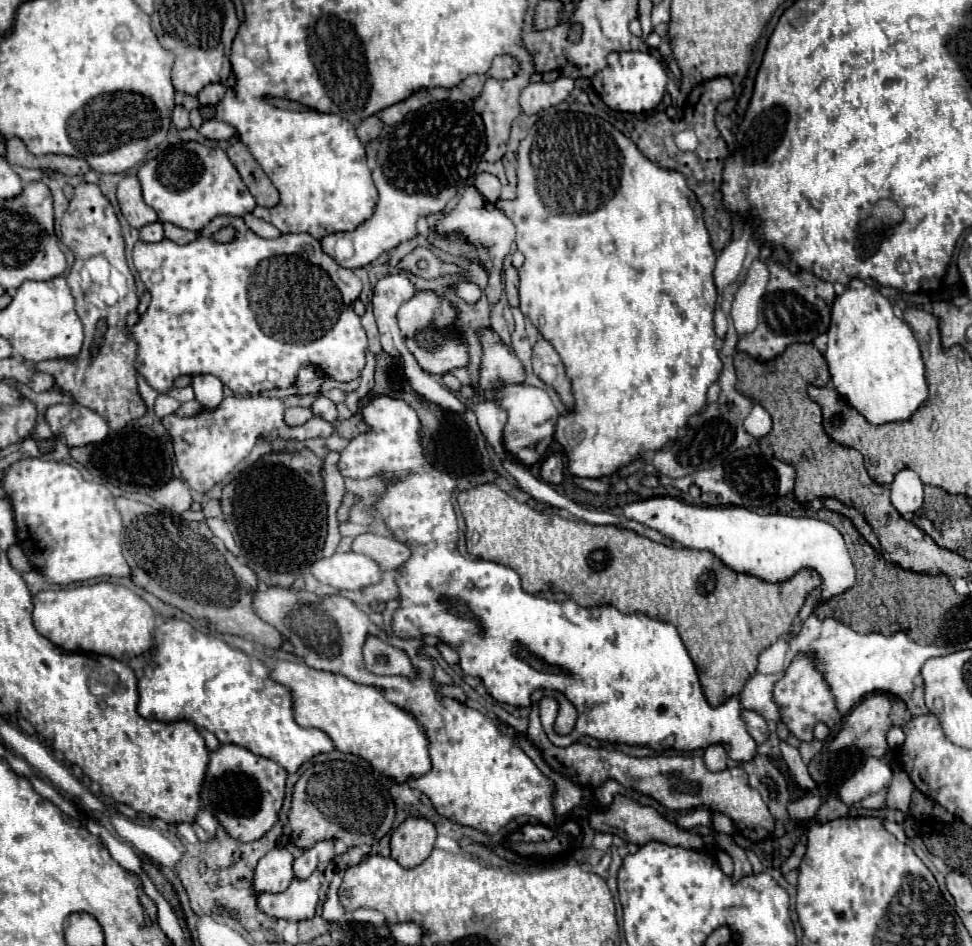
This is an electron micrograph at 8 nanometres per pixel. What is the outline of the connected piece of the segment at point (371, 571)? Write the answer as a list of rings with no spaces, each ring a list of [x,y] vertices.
[[[333,553],[331,557],[317,559],[311,573],[321,583],[335,589],[363,589],[381,581],[379,565],[359,553]]]

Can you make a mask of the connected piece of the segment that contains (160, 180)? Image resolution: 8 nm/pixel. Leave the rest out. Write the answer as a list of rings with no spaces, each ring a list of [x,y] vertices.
[[[201,143],[171,145],[165,151],[161,151],[155,159],[141,165],[137,177],[139,177],[141,187],[143,187],[143,199],[157,213],[159,221],[161,223],[169,221],[169,223],[183,227],[183,229],[189,229],[189,231],[201,231],[217,215],[243,217],[243,215],[251,213],[253,207],[257,205],[253,195],[249,193],[249,189],[245,187],[245,183],[237,175],[237,169],[233,167],[233,163],[229,161],[227,153],[221,147],[205,147]]]

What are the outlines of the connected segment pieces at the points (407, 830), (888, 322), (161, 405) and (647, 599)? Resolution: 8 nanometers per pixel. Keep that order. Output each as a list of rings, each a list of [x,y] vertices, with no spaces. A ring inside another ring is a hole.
[[[405,819],[391,835],[391,857],[405,869],[413,869],[423,863],[435,843],[435,825],[427,819]]]
[[[853,279],[831,307],[825,359],[831,381],[853,409],[869,423],[907,421],[927,399],[925,363],[909,325],[895,317],[891,303],[861,279]]]
[[[159,395],[157,401],[155,401],[155,413],[157,413],[159,419],[173,415],[179,407],[181,407],[181,403],[177,399],[173,399],[171,395]]]
[[[493,483],[461,491],[457,501],[467,525],[467,551],[479,559],[503,563],[515,569],[527,593],[555,587],[557,593],[565,593],[581,607],[613,603],[613,607],[617,607],[621,613],[643,613],[651,619],[673,623],[697,667],[703,693],[713,707],[741,693],[743,685],[757,669],[759,653],[789,633],[793,619],[811,593],[809,569],[799,571],[795,577],[783,583],[765,583],[757,577],[731,571],[709,551],[665,547],[629,529],[619,529],[613,525],[589,525],[547,515],[527,503],[519,503]]]

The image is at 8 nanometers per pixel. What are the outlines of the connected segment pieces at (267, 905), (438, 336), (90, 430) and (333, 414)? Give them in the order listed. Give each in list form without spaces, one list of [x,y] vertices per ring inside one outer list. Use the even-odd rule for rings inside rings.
[[[315,871],[305,881],[291,881],[289,889],[283,893],[263,893],[257,897],[257,909],[275,919],[303,921],[311,919],[317,909],[321,887],[321,871]]]
[[[433,291],[415,293],[407,303],[401,305],[397,313],[399,329],[405,339],[405,345],[417,359],[423,371],[427,373],[449,373],[451,369],[467,365],[467,349],[457,335],[449,335],[455,319],[455,307],[449,301],[441,301]]]
[[[69,403],[69,405],[49,405],[45,409],[45,421],[53,435],[63,437],[67,447],[85,447],[107,437],[107,421],[95,411]]]
[[[319,395],[315,399],[315,403],[311,405],[311,411],[315,413],[315,417],[321,417],[321,419],[325,419],[329,423],[337,421],[337,407],[335,407],[335,403],[331,399],[323,397],[323,395]]]

